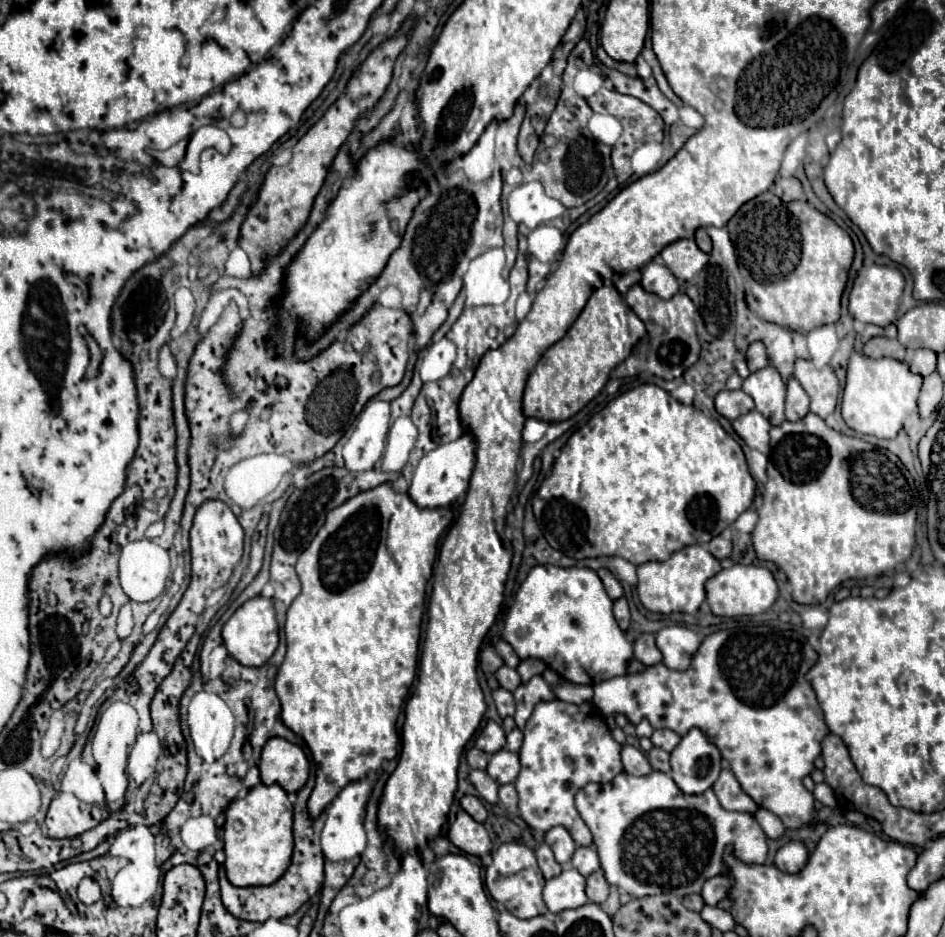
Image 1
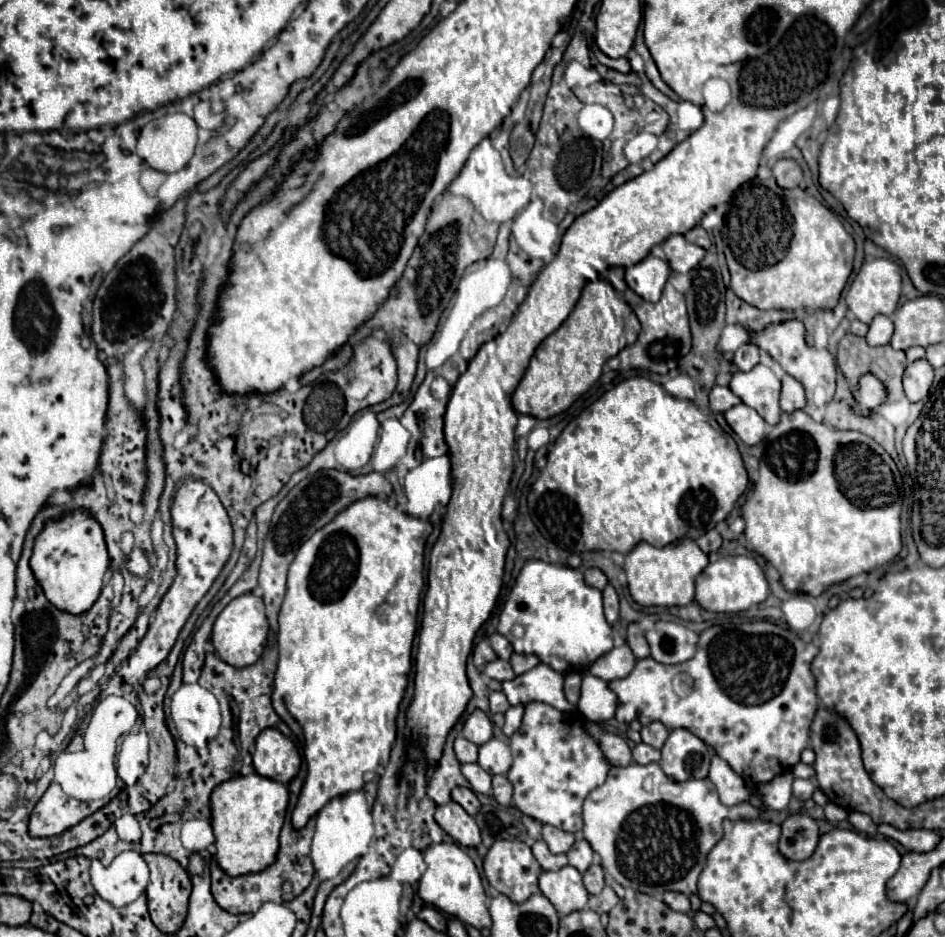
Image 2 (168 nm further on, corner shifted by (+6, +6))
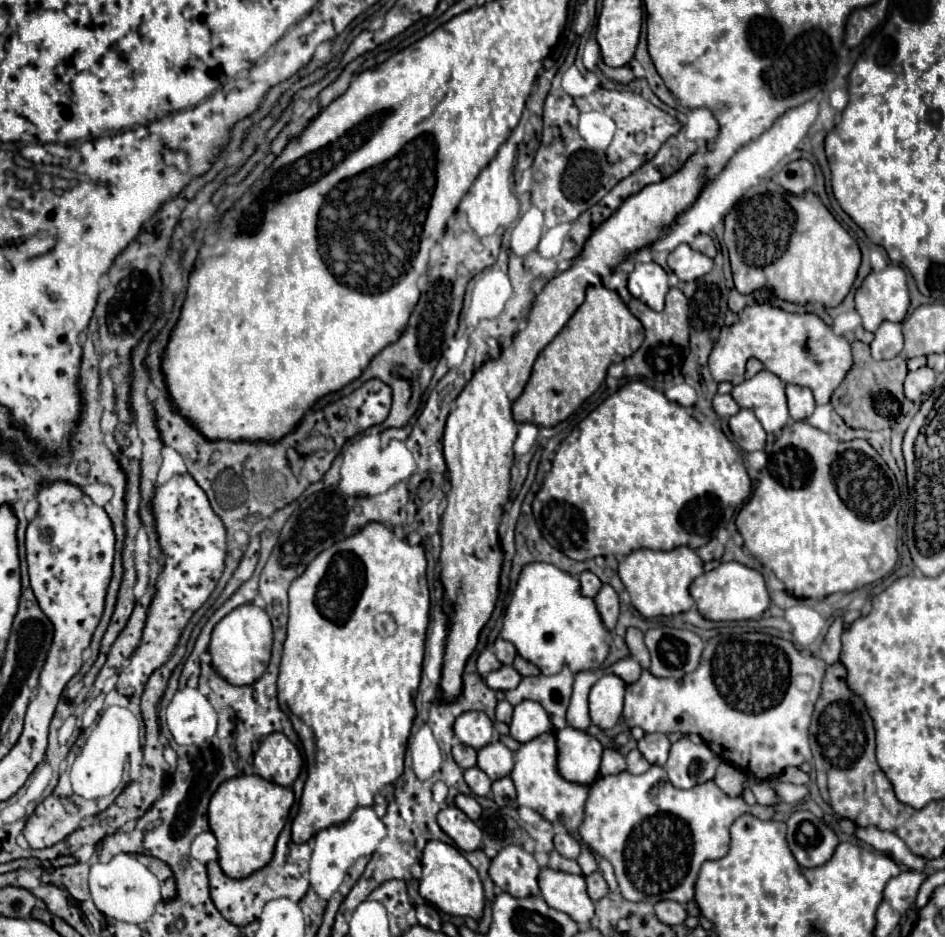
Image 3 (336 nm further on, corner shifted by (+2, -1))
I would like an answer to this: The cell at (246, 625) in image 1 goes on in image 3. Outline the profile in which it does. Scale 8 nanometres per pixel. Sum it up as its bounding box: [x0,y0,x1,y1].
[209,604,273,686]

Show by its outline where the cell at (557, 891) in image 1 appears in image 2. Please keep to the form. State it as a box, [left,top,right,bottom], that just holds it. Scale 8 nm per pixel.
[539,865,589,915]

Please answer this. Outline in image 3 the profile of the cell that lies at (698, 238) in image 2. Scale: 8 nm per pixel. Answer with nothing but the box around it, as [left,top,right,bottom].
[691,234,715,258]

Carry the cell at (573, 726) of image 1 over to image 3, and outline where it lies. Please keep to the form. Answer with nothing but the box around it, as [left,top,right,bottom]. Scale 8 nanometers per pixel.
[511,732,591,834]

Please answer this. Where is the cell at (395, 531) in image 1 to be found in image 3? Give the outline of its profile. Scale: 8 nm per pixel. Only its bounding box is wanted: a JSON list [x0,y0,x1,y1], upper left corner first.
[277,522,429,844]

